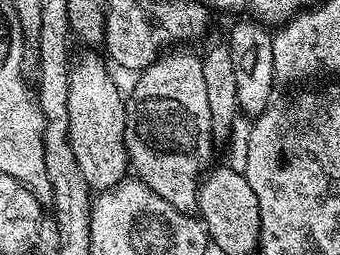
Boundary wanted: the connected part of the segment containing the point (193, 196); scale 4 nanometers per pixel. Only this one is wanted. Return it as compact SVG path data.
M169 51L158 57L155 64L147 67L140 74L141 77L133 85L133 90L127 93L127 104L125 107L125 145L129 148L129 159L132 168L137 169L136 176L142 181L145 186L151 191L155 191L157 195L163 199L167 199L167 203L171 203L171 207L175 207L180 213L190 215L198 212L197 193L199 190L199 182L203 174L210 168L209 160L213 157L215 146L213 136L211 135L211 103L207 103L207 82L203 79L203 63L198 54L193 53L173 53L177 51Z

